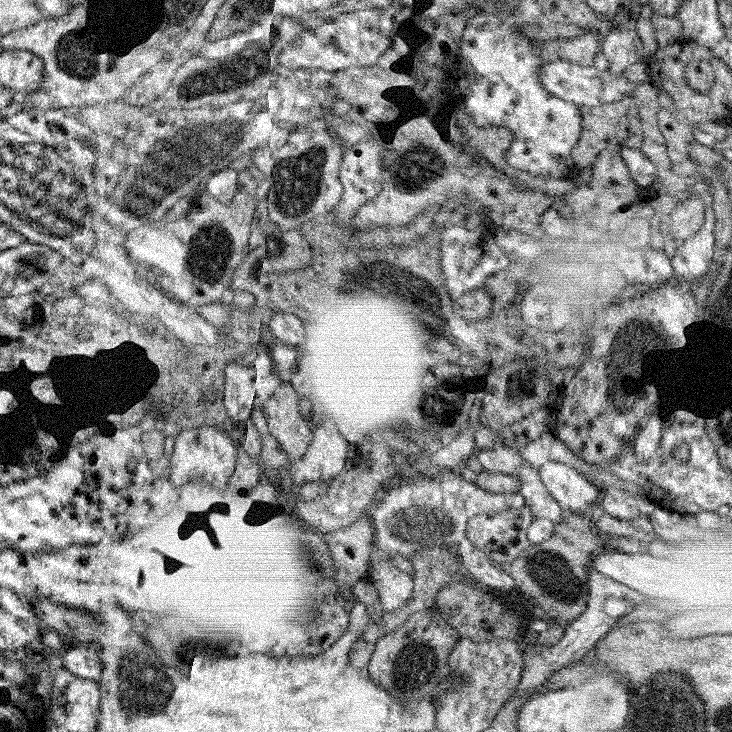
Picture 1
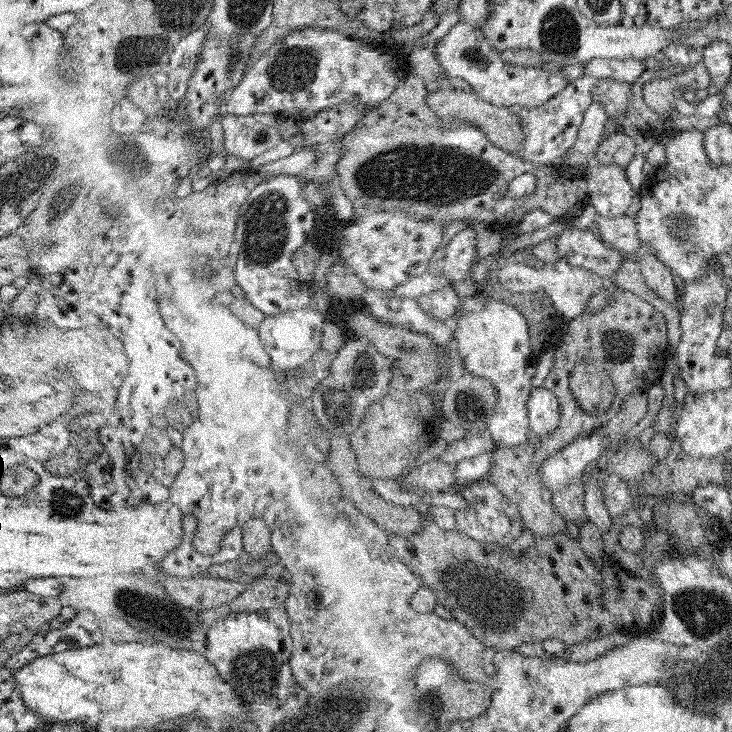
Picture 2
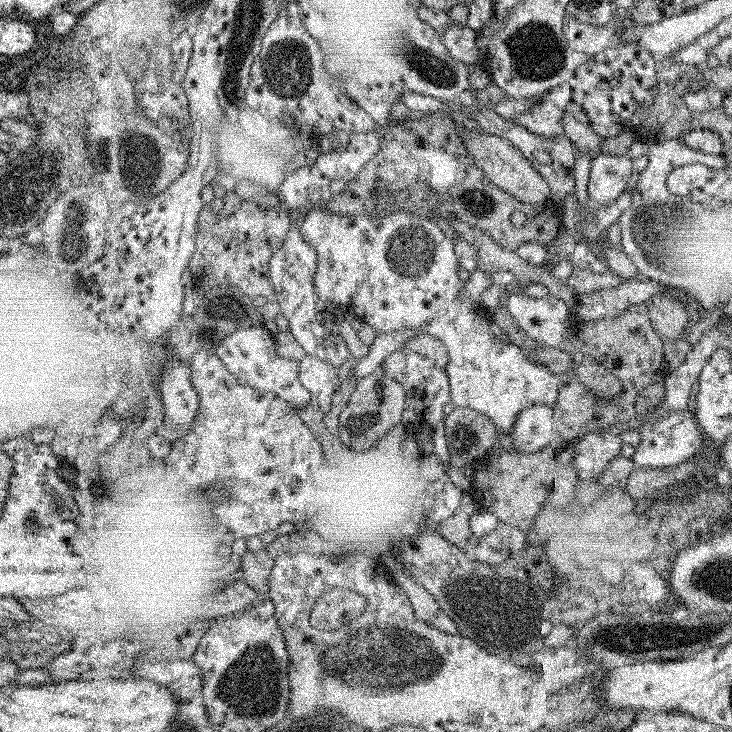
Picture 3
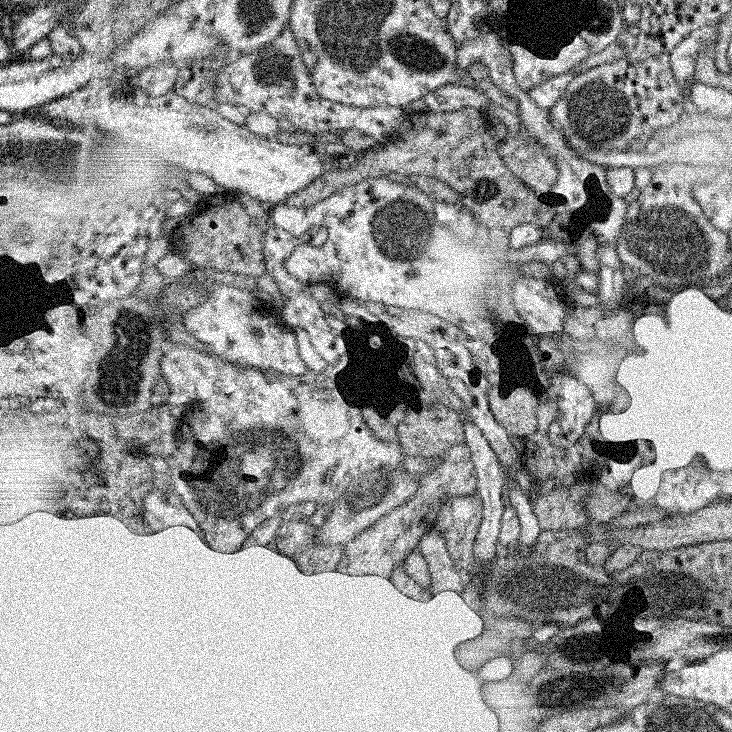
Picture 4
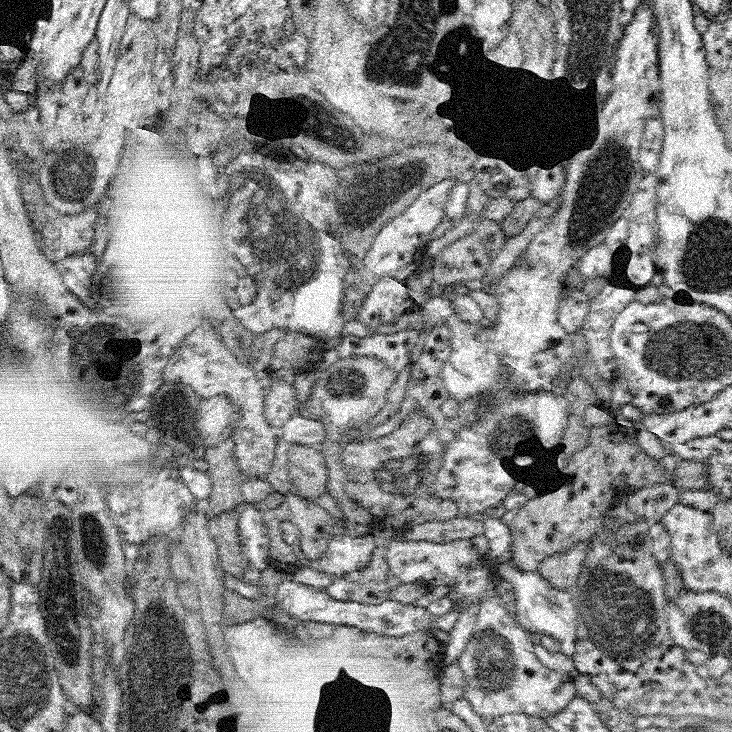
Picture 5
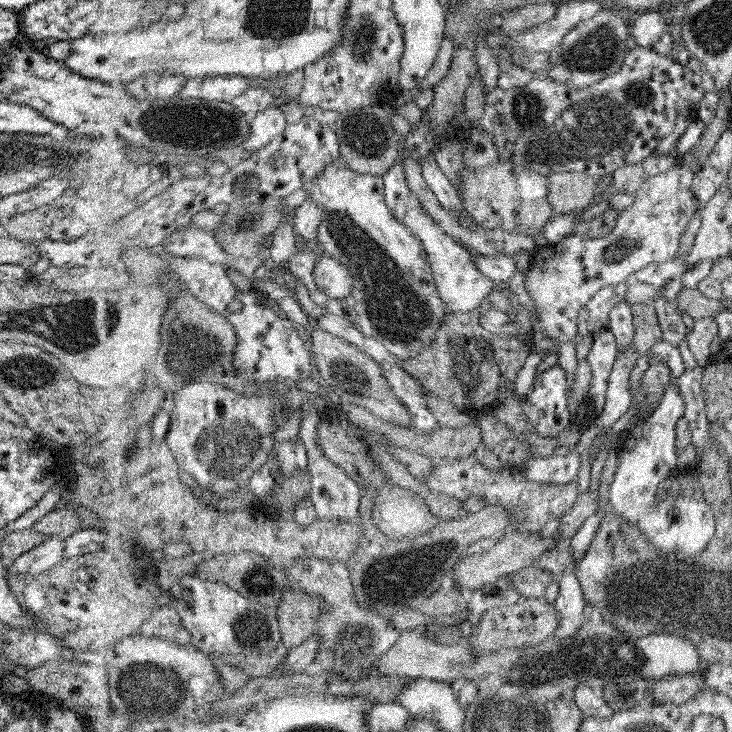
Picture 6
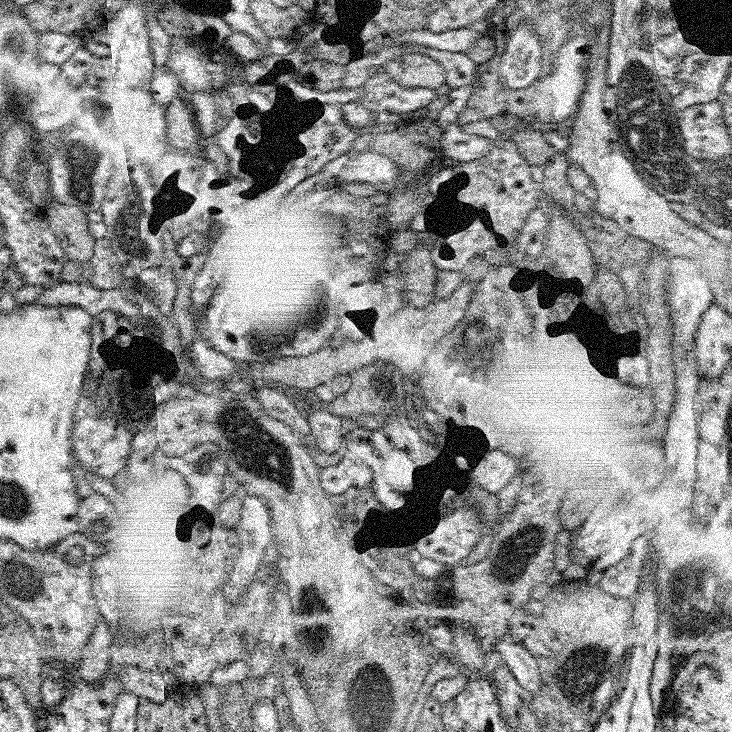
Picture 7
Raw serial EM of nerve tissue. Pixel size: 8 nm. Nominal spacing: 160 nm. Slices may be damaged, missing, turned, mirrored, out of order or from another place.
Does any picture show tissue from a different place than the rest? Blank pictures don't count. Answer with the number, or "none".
none

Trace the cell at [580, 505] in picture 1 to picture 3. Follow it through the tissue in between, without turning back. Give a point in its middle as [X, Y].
[535, 430]

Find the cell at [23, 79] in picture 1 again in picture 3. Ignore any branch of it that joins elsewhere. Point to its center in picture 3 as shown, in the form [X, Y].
[11, 38]

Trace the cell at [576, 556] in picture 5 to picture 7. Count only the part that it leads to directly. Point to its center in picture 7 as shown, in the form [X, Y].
[181, 125]

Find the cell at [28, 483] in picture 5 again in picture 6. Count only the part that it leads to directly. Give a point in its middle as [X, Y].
[433, 699]

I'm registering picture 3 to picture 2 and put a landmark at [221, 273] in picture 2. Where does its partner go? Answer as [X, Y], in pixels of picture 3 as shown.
[260, 309]

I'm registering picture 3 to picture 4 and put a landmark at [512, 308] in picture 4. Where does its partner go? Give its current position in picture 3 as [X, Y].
[515, 328]

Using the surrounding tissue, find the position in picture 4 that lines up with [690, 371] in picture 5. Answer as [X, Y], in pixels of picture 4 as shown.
[378, 34]

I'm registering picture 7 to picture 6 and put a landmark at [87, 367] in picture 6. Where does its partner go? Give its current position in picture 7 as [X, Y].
[366, 636]

